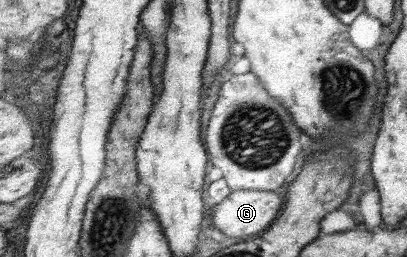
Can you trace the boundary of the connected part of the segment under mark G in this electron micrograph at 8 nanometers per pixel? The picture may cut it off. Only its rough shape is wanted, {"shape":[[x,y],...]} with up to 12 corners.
{"shape":[[236,190],[213,206],[213,226],[229,238],[265,232],[285,197]]}

